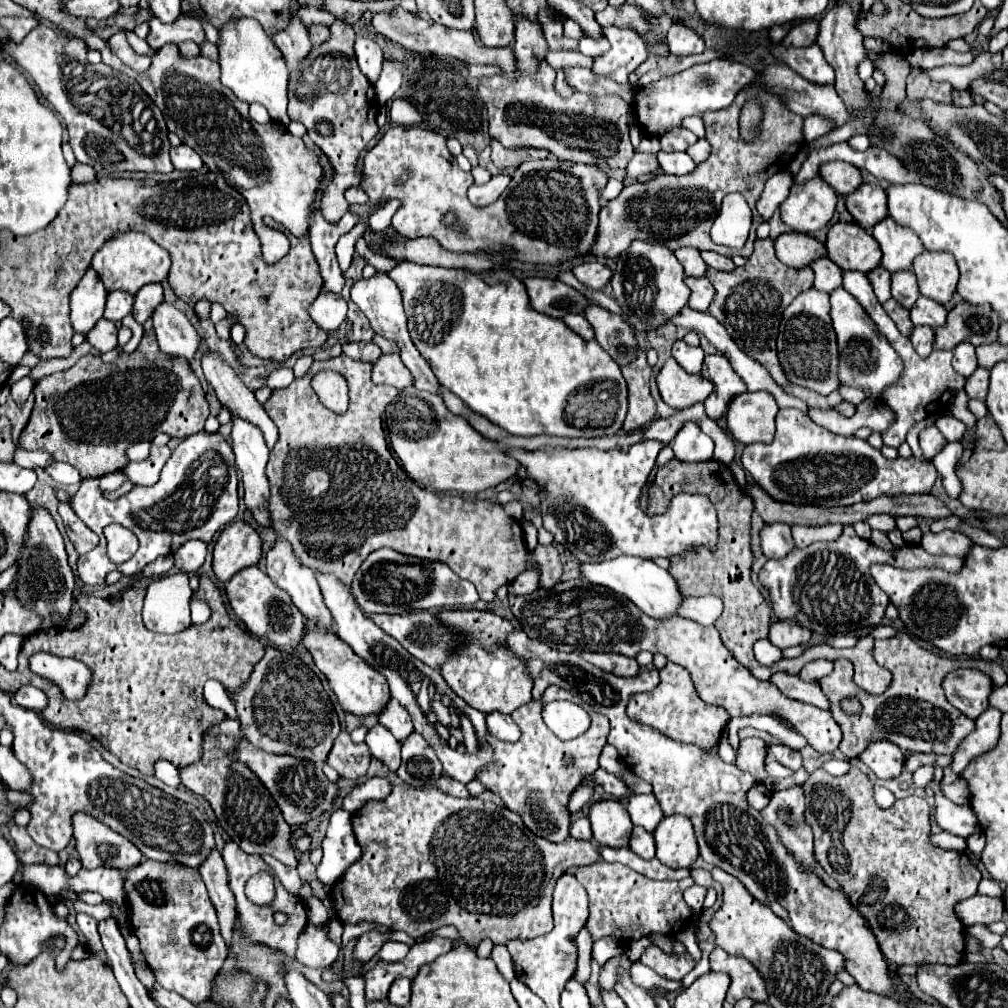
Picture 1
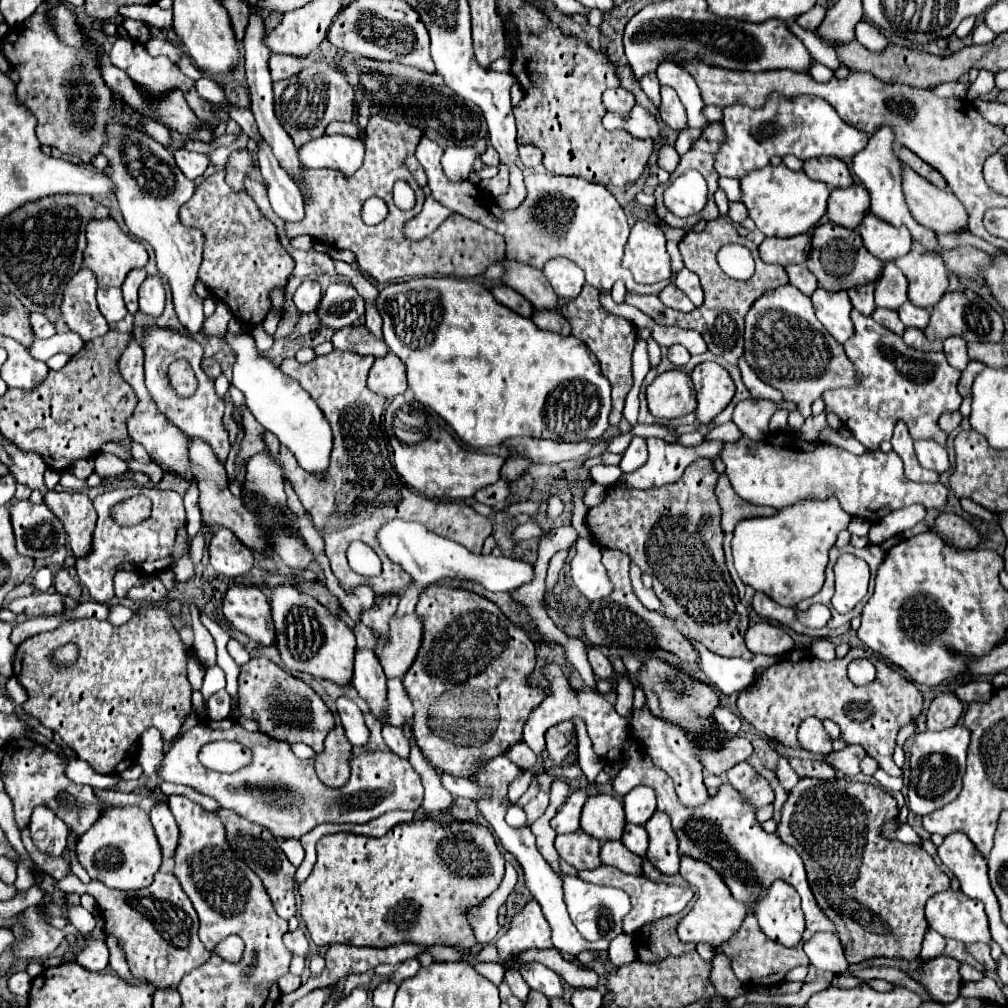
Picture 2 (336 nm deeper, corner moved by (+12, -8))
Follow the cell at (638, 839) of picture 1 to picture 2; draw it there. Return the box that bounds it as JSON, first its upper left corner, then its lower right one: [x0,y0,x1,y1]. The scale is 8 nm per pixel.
[622,824,648,858]

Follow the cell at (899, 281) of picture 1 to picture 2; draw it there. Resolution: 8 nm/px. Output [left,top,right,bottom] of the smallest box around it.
[874,262,908,310]

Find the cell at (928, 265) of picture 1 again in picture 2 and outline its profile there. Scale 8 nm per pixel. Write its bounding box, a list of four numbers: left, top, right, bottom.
[894,244,948,308]

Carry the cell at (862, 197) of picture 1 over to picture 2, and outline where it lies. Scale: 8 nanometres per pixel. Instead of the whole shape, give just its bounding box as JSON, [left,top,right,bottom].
[826,184,870,230]

